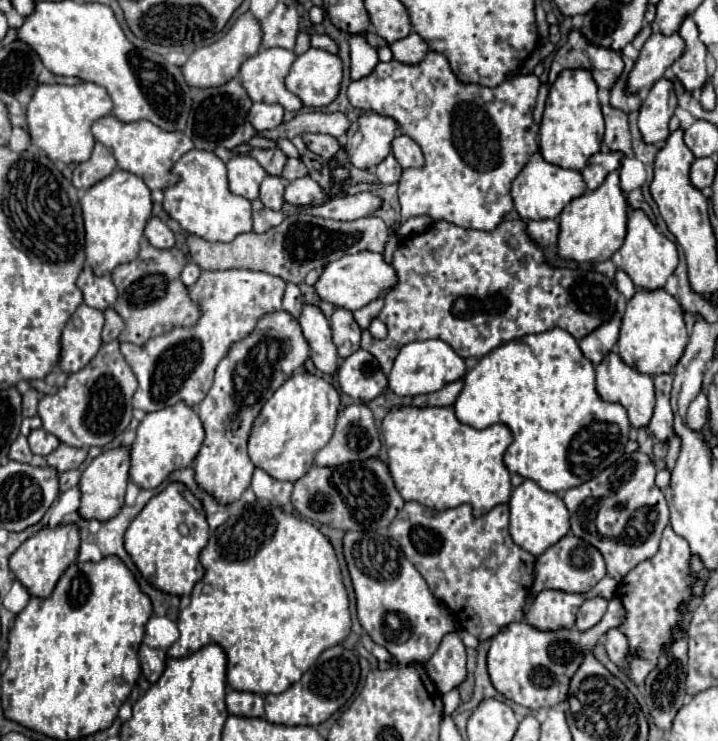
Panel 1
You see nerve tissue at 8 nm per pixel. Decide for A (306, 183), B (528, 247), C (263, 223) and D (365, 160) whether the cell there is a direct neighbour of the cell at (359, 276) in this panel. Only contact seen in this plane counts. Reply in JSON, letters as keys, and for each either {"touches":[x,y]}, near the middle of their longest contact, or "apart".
{"A":"apart","B":{"touches":[396,280]},"C":"apart","D":"apart"}

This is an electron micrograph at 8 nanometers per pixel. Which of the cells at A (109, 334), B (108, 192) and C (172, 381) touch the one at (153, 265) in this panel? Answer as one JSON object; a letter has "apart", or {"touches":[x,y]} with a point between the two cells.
{"A":{"touches":[123,321]},"B":{"touches":[128,261]},"C":{"touches":[172,327]}}

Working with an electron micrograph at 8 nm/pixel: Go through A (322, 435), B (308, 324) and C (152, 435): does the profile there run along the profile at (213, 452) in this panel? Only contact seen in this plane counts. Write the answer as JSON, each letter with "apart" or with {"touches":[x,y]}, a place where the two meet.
{"A":{"touches":[259,414]},"B":{"touches":[304,337]},"C":{"touches":[203,429]}}

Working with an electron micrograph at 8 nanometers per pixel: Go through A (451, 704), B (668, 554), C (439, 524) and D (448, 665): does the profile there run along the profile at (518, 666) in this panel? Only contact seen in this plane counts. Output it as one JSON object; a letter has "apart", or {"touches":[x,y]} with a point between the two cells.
{"A":"apart","B":{"touches":[624,609]},"C":{"touches":[505,626]},"D":"apart"}

